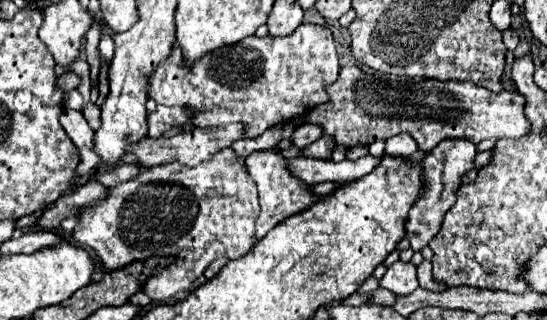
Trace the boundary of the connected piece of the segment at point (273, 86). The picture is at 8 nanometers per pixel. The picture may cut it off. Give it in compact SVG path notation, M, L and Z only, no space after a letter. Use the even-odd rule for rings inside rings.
M301 24L293 34L283 36L283 38L247 36L247 40L207 52L205 56L195 60L191 68L187 68L183 62L185 60L183 60L181 48L175 42L169 58L161 60L157 70L151 74L147 96L163 106L181 106L181 108L191 110L191 124L199 128L241 122L245 126L243 138L257 138L267 128L297 120L305 116L309 108L315 108L317 104L327 102L325 88L333 84L333 80L339 74L339 58L335 52L331 30L319 24Z

